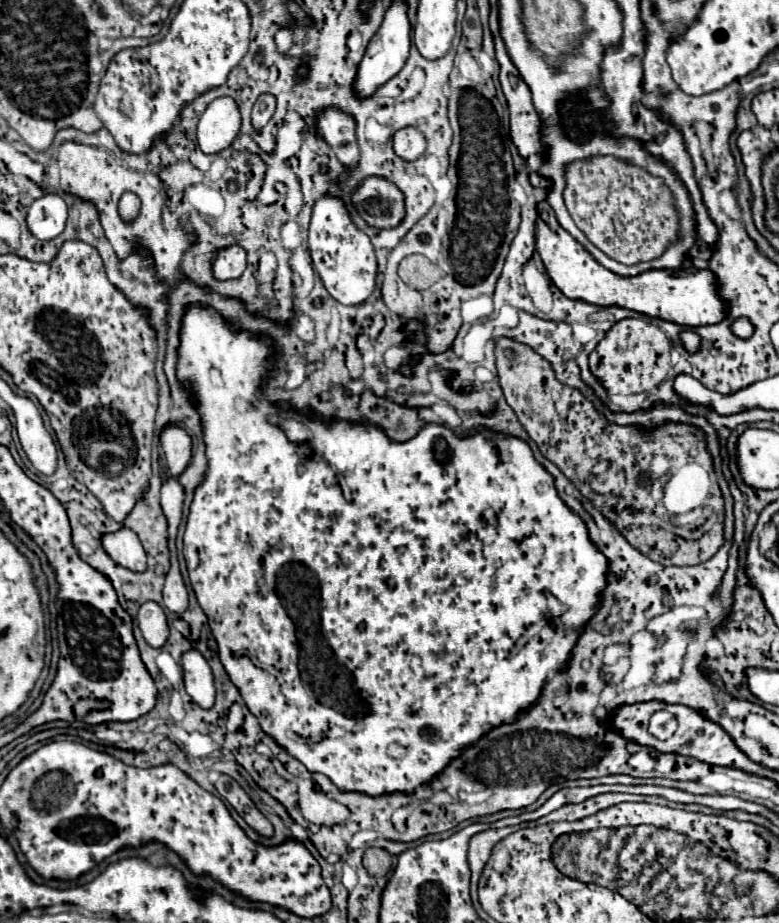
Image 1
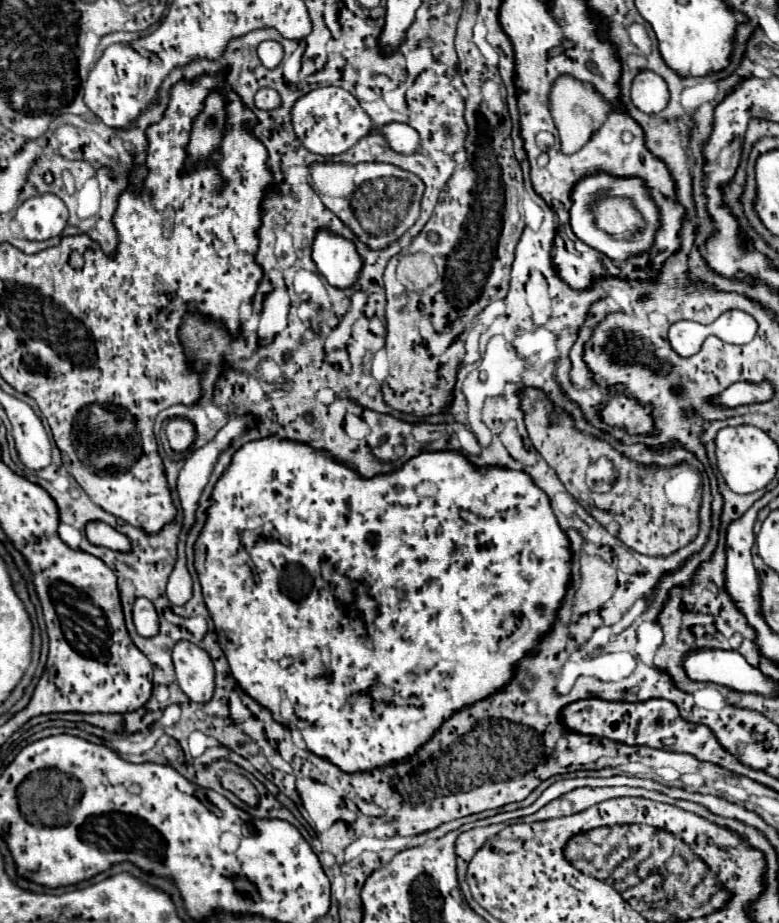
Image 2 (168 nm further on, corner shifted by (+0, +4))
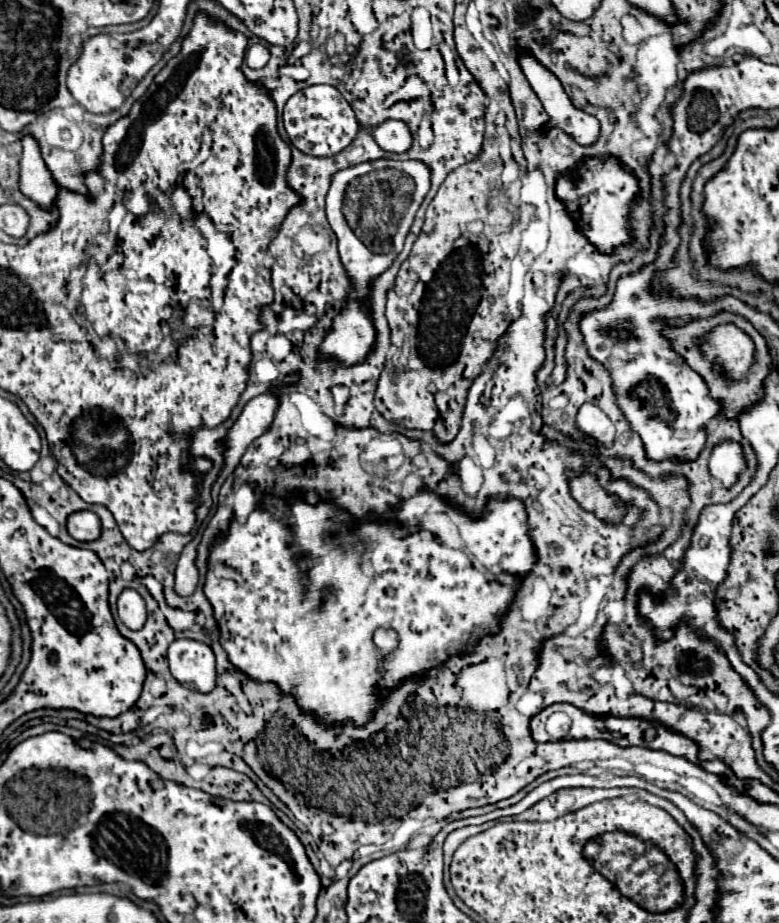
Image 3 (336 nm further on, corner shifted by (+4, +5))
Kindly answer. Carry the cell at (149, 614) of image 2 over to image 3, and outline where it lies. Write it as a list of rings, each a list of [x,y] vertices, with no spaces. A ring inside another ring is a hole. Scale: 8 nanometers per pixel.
[[[125,588],[117,598],[117,614],[121,622],[131,630],[141,630],[147,620],[147,610],[143,598],[133,590]]]

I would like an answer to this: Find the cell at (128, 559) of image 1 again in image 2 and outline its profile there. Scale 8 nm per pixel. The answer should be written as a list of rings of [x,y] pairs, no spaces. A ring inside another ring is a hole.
[[[101,521],[87,523],[87,539],[93,545],[101,545],[111,551],[119,551],[119,553],[131,551],[131,541],[127,539],[127,535],[115,531],[113,527],[109,527],[107,523],[101,523]]]

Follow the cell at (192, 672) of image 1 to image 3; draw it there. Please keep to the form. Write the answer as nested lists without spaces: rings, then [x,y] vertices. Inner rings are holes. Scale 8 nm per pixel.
[[[175,640],[169,646],[171,674],[189,690],[211,692],[215,688],[215,654],[199,640]]]

